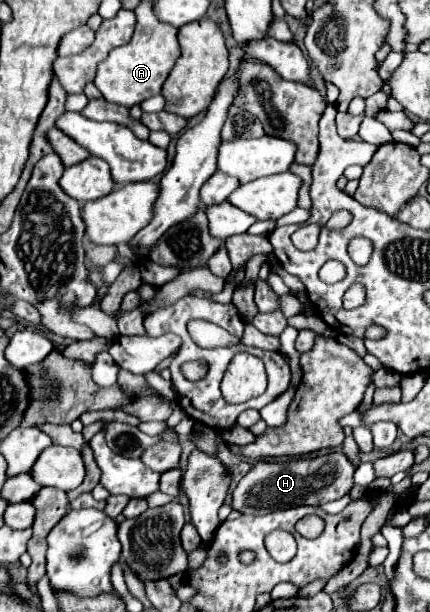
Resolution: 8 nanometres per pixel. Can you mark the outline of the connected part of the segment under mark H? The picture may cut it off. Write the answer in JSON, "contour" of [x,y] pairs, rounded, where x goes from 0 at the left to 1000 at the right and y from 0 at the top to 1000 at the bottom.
{"contour":[[[772,735],[735,748],[693,748],[660,755],[595,755],[581,771],[553,788],[540,804],[540,830],[563,840],[609,843],[642,833],[665,833],[679,827],[744,827],[795,814],[823,794],[823,761],[805,752],[795,735]]]}

